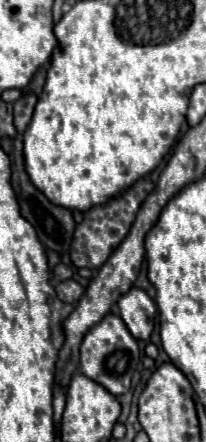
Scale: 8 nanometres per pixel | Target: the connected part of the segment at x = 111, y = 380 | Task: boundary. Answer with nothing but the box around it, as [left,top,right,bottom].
[80,312,140,396]

